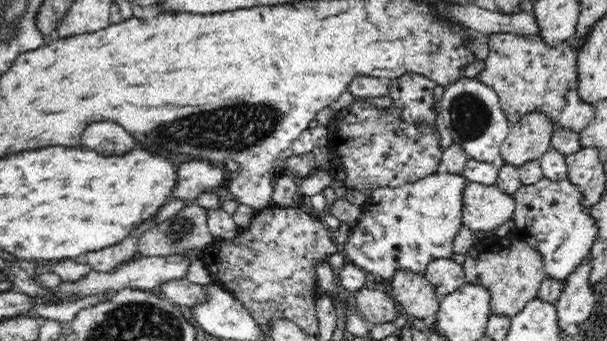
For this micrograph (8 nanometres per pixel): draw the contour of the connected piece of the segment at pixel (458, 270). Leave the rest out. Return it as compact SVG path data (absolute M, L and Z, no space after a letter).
M434 259L423 275L439 297L459 289L466 283L462 265L451 259Z

